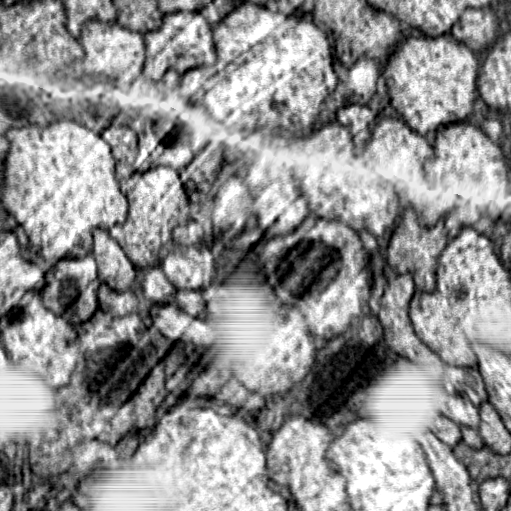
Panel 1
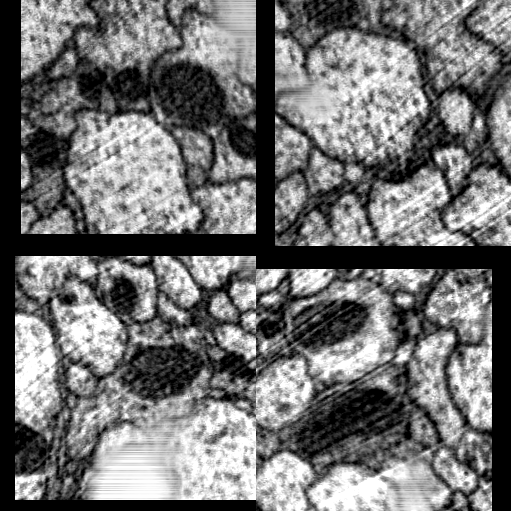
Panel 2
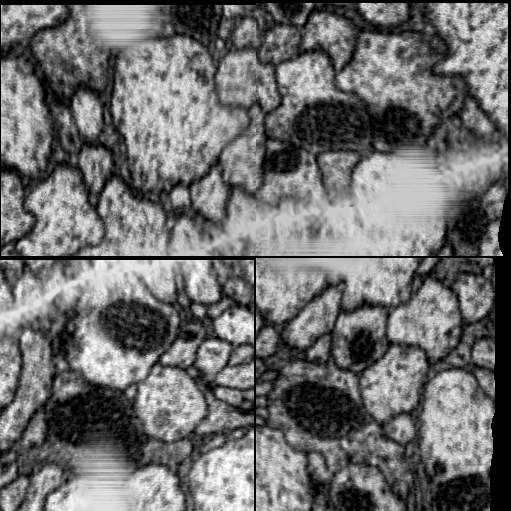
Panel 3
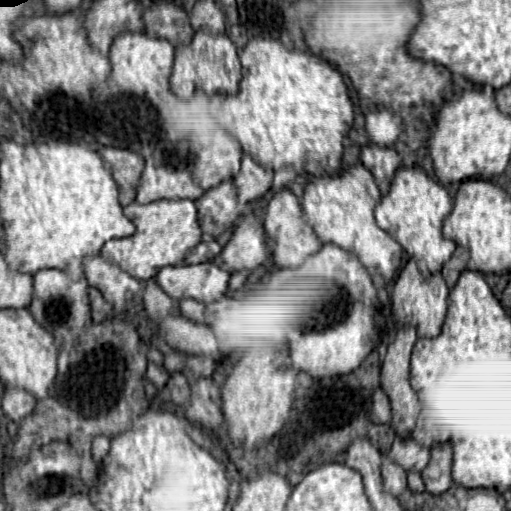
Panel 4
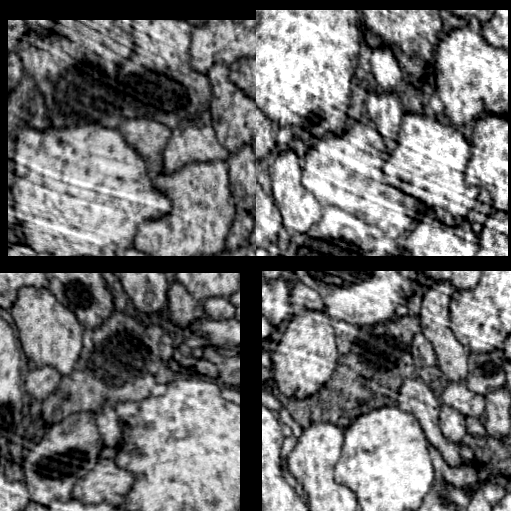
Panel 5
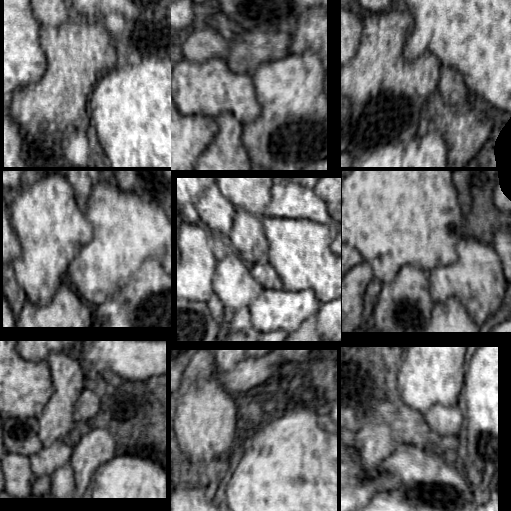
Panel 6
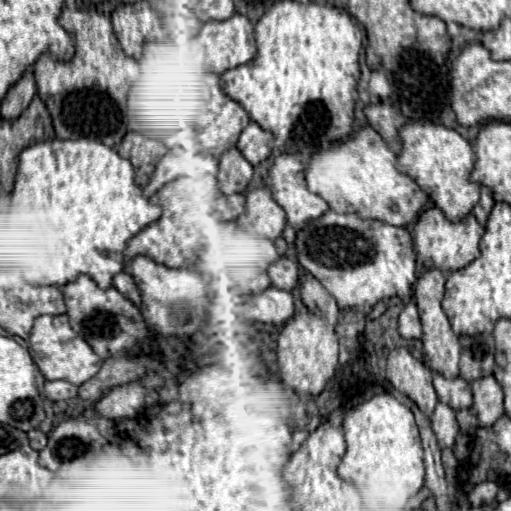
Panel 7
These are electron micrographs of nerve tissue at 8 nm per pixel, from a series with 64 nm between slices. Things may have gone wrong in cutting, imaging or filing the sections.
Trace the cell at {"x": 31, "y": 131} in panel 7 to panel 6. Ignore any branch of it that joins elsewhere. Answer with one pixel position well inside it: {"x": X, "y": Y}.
{"x": 465, "y": 135}

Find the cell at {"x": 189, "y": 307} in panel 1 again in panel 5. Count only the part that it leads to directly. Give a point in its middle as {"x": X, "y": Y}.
{"x": 219, "y": 309}

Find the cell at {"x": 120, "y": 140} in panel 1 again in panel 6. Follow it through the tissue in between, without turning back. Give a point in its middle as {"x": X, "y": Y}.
{"x": 333, "y": 187}

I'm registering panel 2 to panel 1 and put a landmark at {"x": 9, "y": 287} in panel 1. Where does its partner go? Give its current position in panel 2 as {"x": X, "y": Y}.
{"x": 61, "y": 267}

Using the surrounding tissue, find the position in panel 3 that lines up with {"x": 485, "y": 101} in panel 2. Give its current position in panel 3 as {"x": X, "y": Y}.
{"x": 54, "y": 87}

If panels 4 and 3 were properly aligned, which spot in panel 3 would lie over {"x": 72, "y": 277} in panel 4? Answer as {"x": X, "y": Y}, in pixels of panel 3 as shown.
{"x": 351, "y": 319}

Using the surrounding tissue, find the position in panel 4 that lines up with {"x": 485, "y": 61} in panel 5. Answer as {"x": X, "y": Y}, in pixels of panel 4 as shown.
{"x": 488, "y": 130}

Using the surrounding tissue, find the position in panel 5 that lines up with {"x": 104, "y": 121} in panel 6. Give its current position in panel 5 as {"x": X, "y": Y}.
{"x": 348, "y": 41}

